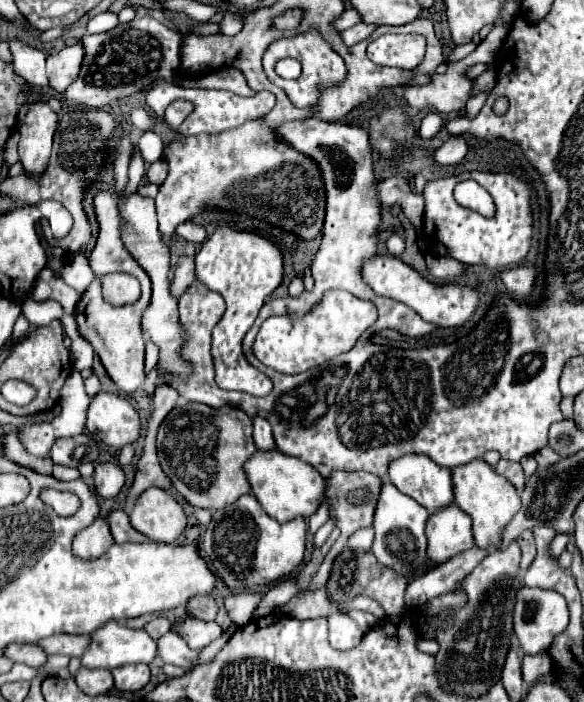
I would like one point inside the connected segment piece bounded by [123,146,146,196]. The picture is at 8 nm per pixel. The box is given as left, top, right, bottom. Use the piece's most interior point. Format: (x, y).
(136, 171)

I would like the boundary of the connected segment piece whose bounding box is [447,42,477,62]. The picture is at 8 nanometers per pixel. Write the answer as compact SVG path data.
M474 42L467 43L466 45L457 46L453 48L447 60L449 62L459 61L472 53L476 49L476 47L477 46Z

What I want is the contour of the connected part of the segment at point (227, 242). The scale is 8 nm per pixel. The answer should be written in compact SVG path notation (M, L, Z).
M230 227L216 229L210 239L194 257L195 273L198 281L208 289L222 293L226 301L226 311L212 331L212 361L216 371L216 385L226 391L242 391L250 395L268 395L272 391L272 381L254 369L242 355L242 339L252 327L260 307L268 295L282 281L282 255L278 247L270 241L254 235L234 231Z

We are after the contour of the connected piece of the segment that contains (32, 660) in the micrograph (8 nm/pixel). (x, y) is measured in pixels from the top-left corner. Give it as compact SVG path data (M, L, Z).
M10 643L4 649L4 657L8 657L14 663L26 663L34 669L46 661L46 653L38 645L20 645L20 643Z

